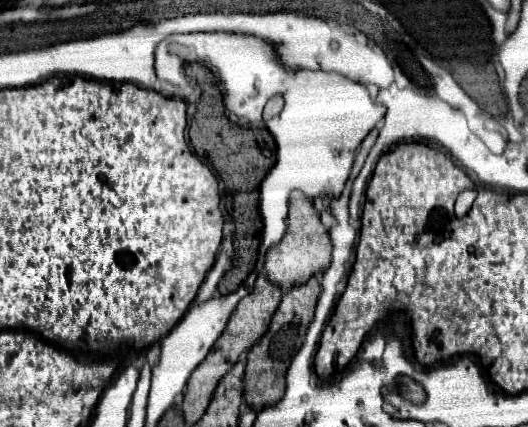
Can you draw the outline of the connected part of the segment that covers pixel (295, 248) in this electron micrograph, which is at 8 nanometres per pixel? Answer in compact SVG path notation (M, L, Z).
M293 193L289 197L289 213L287 213L287 231L283 239L269 247L267 261L265 261L265 273L271 283L281 285L283 289L307 281L311 275L323 273L329 267L331 261L331 239L327 229L323 227L319 213L315 211L313 199L305 193Z

